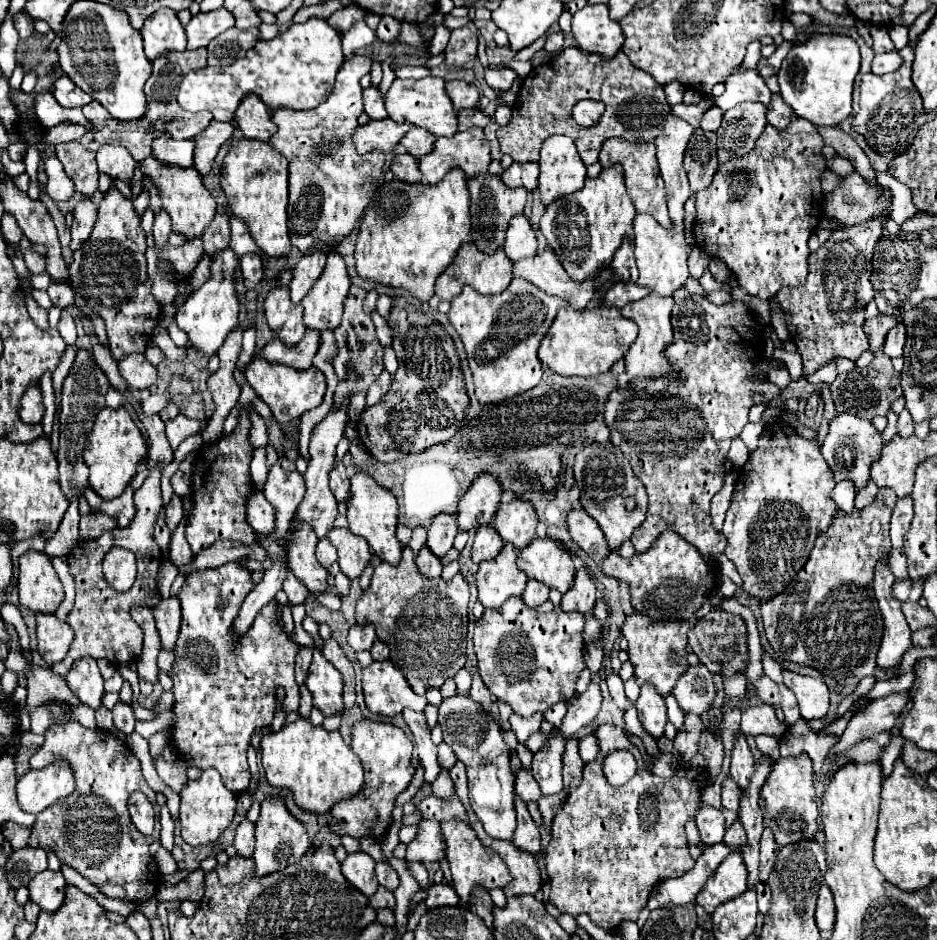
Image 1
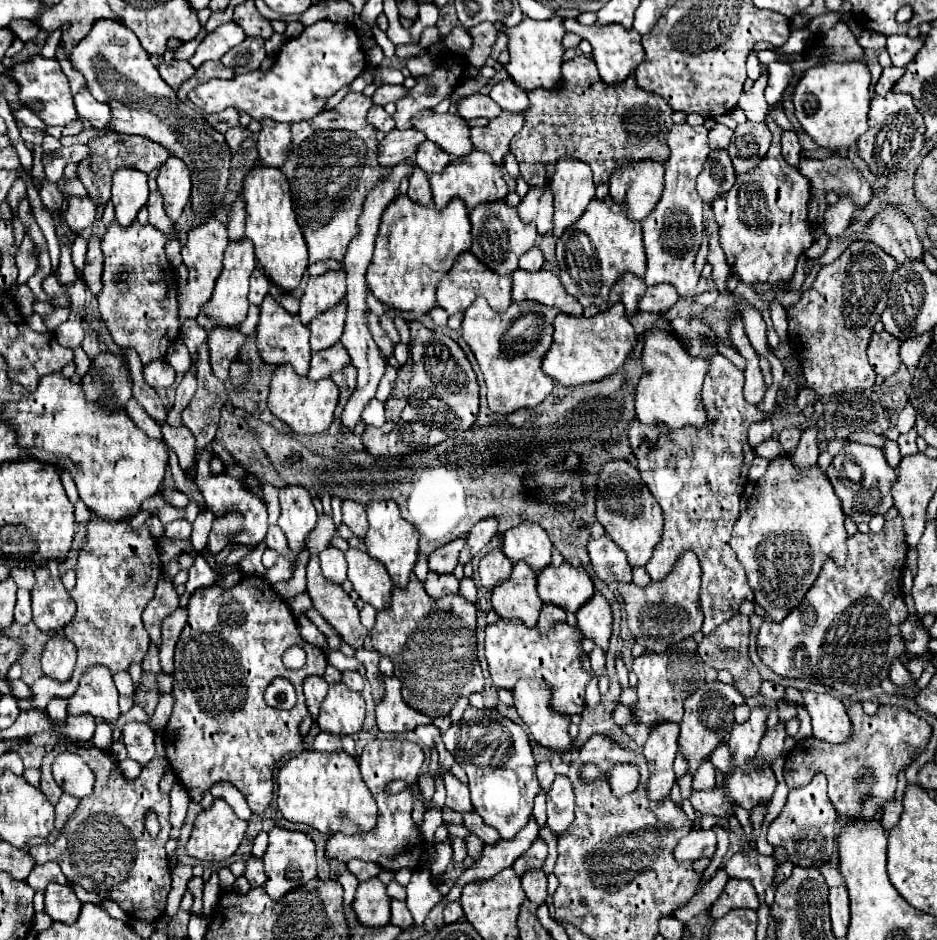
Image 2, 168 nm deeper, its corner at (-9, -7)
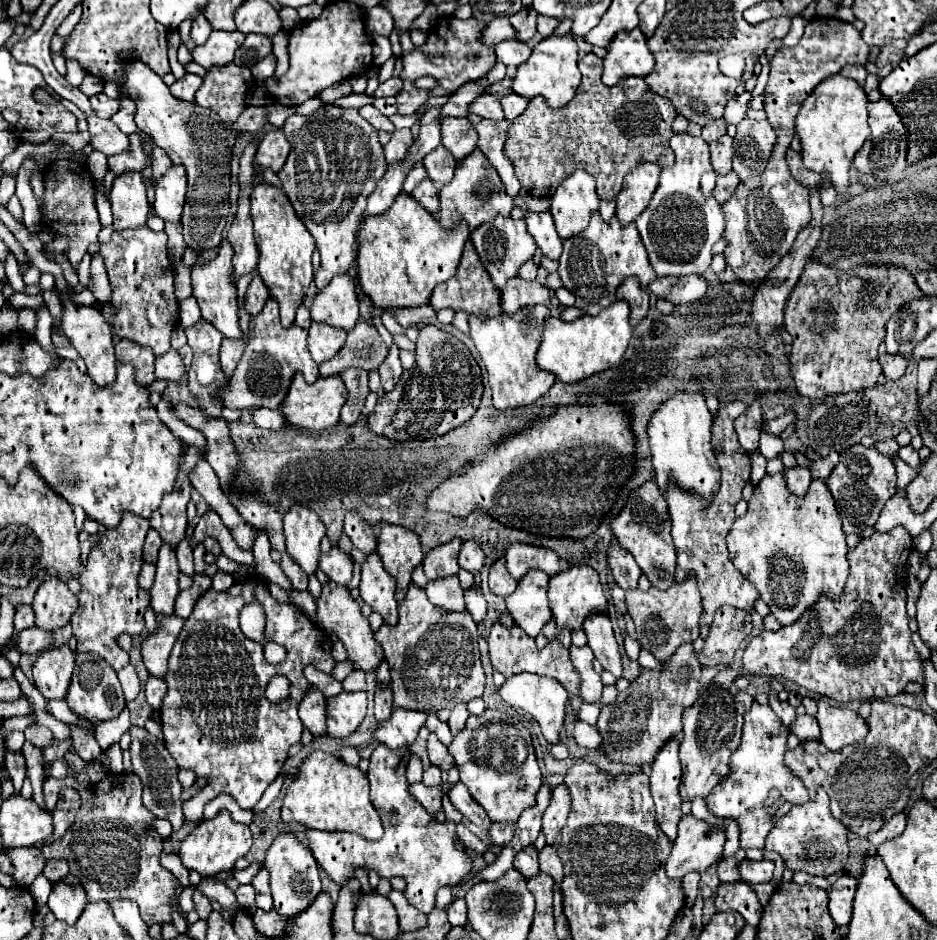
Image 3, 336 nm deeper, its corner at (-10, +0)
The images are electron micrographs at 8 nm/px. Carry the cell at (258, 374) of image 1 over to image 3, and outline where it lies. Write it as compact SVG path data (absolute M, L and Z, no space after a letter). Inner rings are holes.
M296 373L288 397L282 403L282 413L286 417L286 421L294 427L300 429L314 429L314 431L324 431L328 427L334 427L340 419L340 409L344 405L344 401L348 399L346 393L346 385L342 381L342 377L332 375L332 377L320 377L314 385L308 385L302 377L302 373Z

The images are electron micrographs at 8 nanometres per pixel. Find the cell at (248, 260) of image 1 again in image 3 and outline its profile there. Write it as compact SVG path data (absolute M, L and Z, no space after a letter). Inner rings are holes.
M256 275L254 279L252 279L252 283L248 285L248 291L246 291L246 295L244 295L244 305L246 305L246 311L250 313L250 315L256 315L256 313L260 313L260 309L264 309L264 305L266 305L266 301L268 301L268 289L264 287L264 281Z

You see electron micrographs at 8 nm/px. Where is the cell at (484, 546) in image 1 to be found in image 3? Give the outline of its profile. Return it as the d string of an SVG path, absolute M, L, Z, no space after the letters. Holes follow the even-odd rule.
M498 559L498 561L490 567L488 585L490 585L490 591L492 591L494 595L500 595L500 597L508 597L508 595L514 593L516 581L514 581L512 575L506 571L506 561L504 561L504 559Z

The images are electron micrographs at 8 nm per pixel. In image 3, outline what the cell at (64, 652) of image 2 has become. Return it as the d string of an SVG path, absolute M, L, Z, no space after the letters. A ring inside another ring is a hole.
M52 647L42 651L32 665L36 689L46 699L64 699L74 669L74 651L70 647Z

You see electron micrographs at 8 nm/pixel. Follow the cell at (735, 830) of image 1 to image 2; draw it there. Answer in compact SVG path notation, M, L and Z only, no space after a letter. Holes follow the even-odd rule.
M757 850L737 852L725 864L725 872L731 878L745 878L755 886L759 902L765 900L765 890L773 880L773 870L775 870L775 860L771 856L759 854Z

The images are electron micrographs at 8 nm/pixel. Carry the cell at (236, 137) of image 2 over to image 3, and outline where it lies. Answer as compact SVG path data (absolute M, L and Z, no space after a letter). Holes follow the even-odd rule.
M248 105L244 109L244 113L240 115L240 119L234 123L234 129L244 131L244 133L256 133L260 129L264 129L268 125L268 115L266 115L266 107L254 107Z

